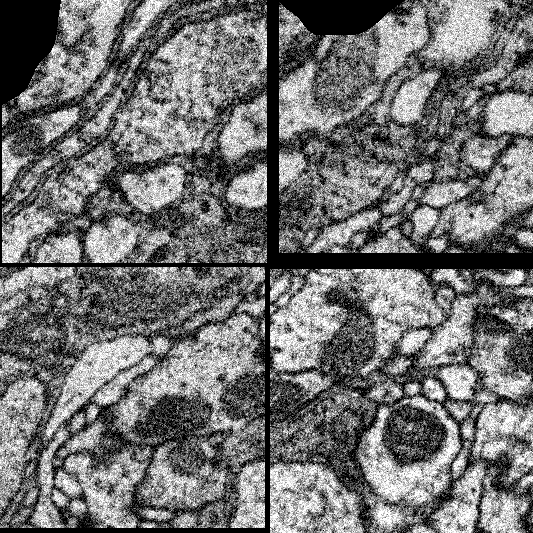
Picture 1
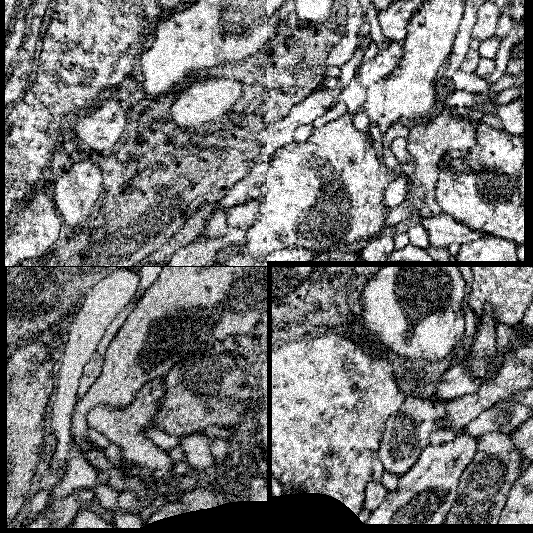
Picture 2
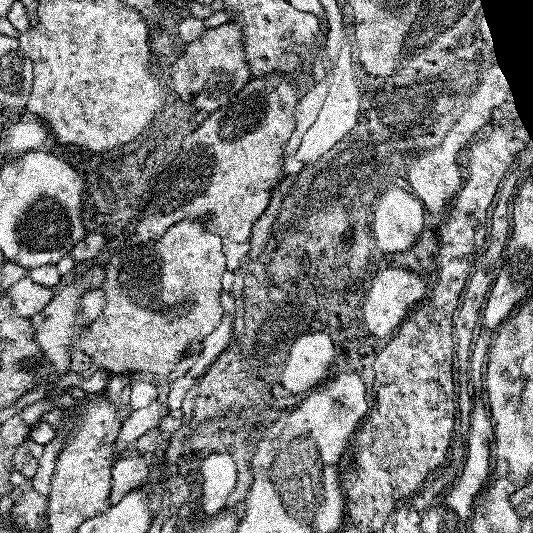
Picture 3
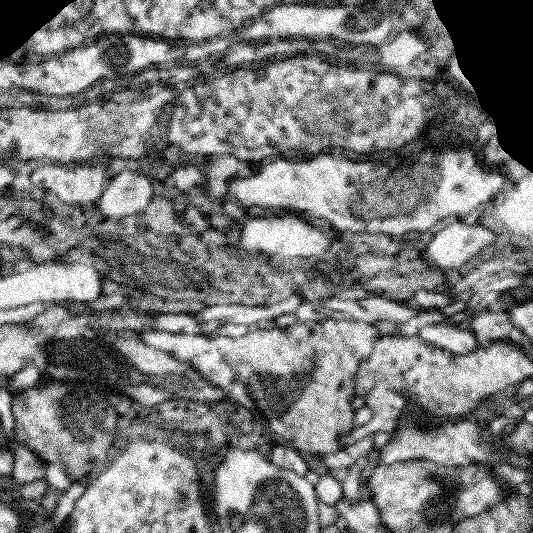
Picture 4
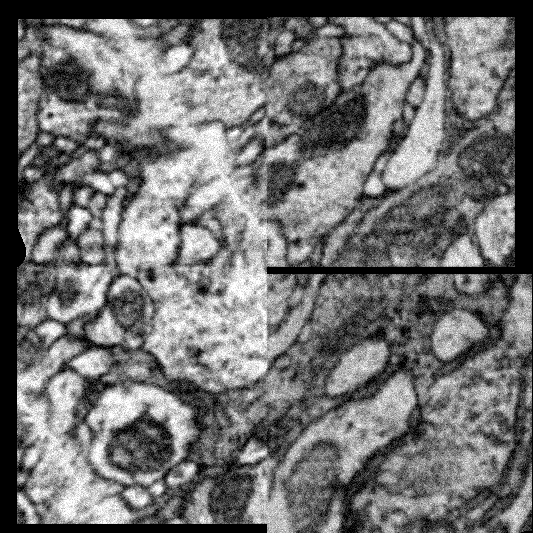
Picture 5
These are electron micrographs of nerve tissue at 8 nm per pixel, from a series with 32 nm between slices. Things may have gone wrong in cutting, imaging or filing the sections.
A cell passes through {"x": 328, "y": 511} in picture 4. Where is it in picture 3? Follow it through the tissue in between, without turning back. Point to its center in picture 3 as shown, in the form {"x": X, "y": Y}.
{"x": 11, "y": 273}

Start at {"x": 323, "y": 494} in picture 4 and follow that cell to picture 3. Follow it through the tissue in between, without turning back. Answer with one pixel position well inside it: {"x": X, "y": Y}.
{"x": 48, "y": 275}

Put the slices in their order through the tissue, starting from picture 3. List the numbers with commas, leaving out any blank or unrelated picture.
3, 1, 5, 2, 4

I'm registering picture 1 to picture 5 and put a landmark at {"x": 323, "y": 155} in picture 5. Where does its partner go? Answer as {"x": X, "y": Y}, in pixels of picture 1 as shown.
{"x": 192, "y": 397}

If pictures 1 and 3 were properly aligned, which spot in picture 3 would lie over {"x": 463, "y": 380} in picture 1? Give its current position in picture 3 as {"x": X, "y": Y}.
{"x": 21, "y": 302}

